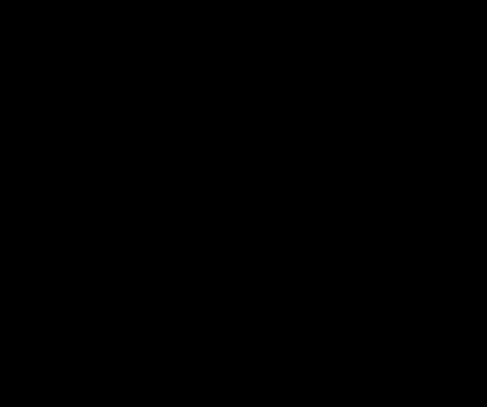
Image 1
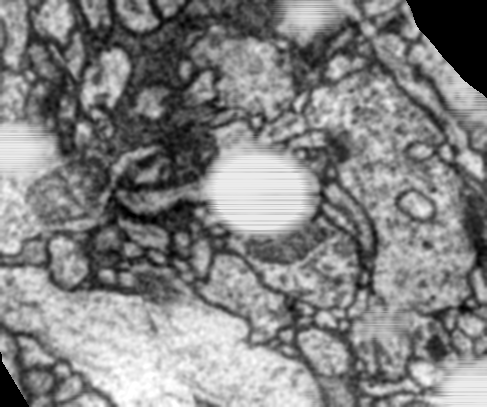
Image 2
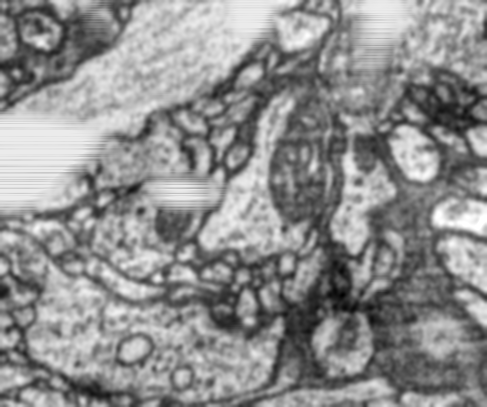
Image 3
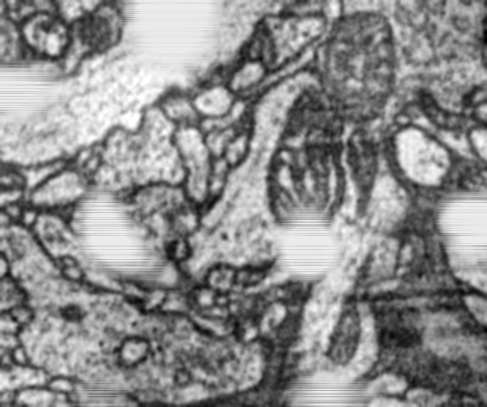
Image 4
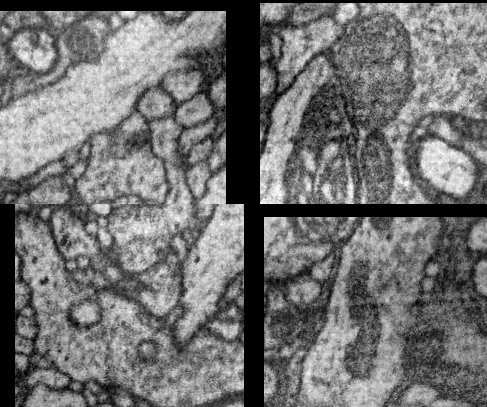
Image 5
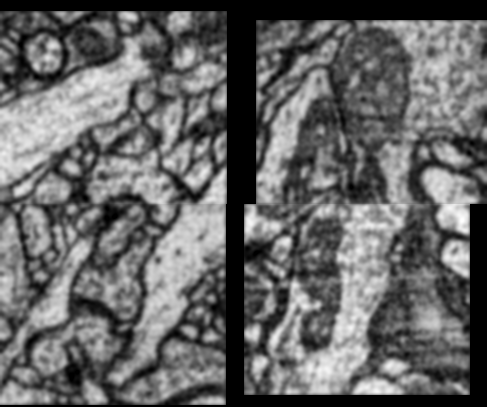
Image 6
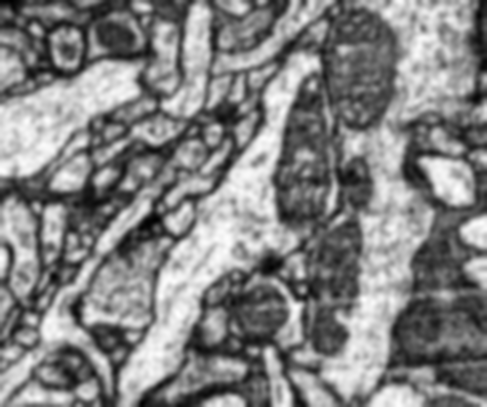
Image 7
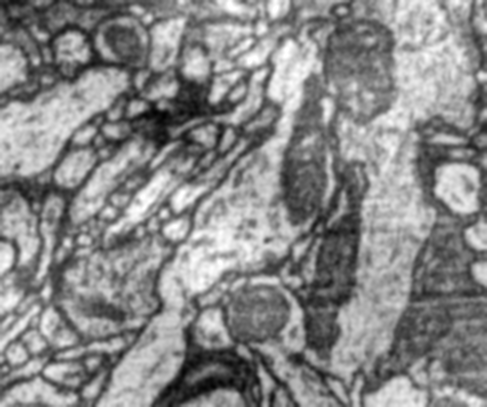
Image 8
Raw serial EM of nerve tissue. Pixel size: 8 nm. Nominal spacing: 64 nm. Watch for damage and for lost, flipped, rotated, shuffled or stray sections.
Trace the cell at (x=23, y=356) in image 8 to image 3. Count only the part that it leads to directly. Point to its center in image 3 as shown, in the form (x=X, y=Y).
(x=7, y=339)

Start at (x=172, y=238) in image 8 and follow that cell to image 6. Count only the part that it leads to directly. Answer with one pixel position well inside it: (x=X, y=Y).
(x=164, y=213)

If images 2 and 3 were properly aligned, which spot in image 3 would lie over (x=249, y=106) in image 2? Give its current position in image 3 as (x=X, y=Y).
(x=308, y=257)

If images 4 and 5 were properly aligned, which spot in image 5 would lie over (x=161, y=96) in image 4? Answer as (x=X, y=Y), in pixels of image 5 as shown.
(x=143, y=106)

